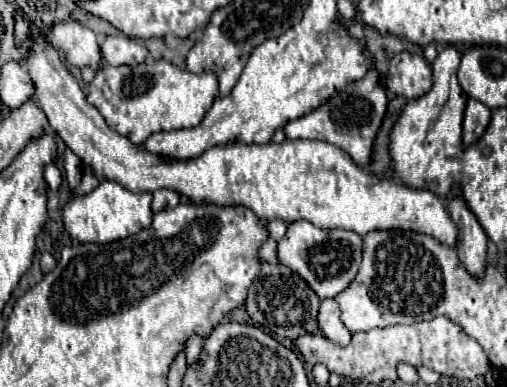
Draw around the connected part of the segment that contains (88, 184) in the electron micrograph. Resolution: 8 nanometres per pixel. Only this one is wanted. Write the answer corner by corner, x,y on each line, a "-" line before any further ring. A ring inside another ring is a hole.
85,173
85,175
83,175
83,179
81,179
81,183
79,183
79,185
77,185
77,189
75,189
75,195
85,195
85,193
93,191
97,185
99,185
97,177
95,177
93,173

